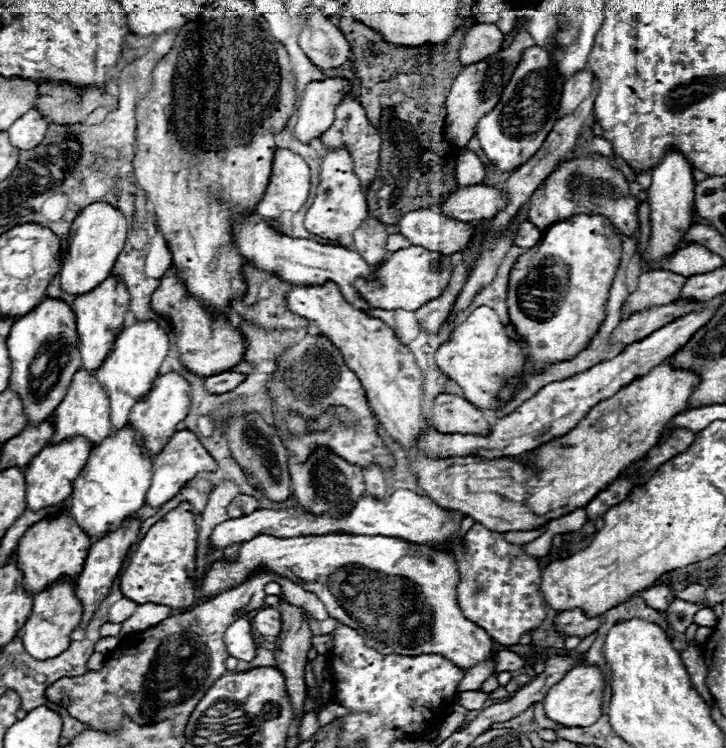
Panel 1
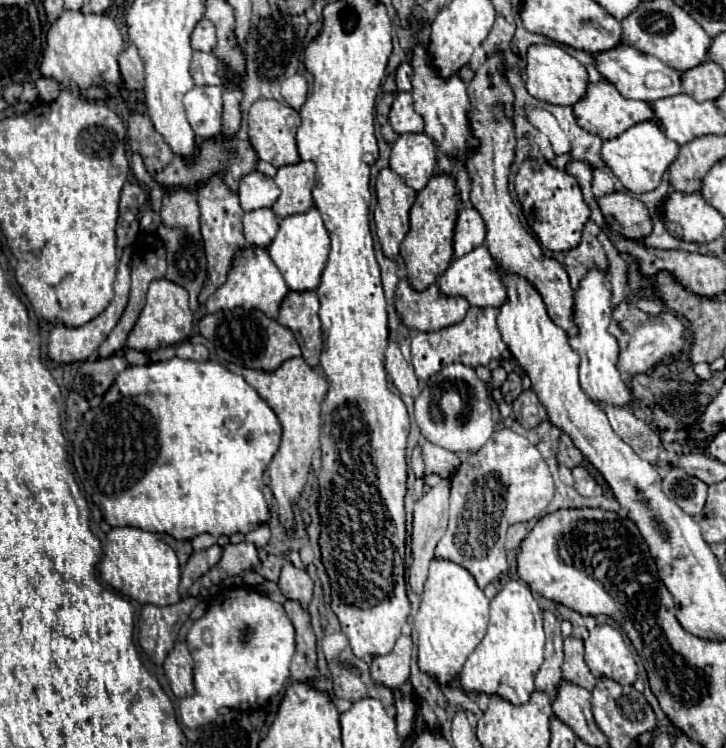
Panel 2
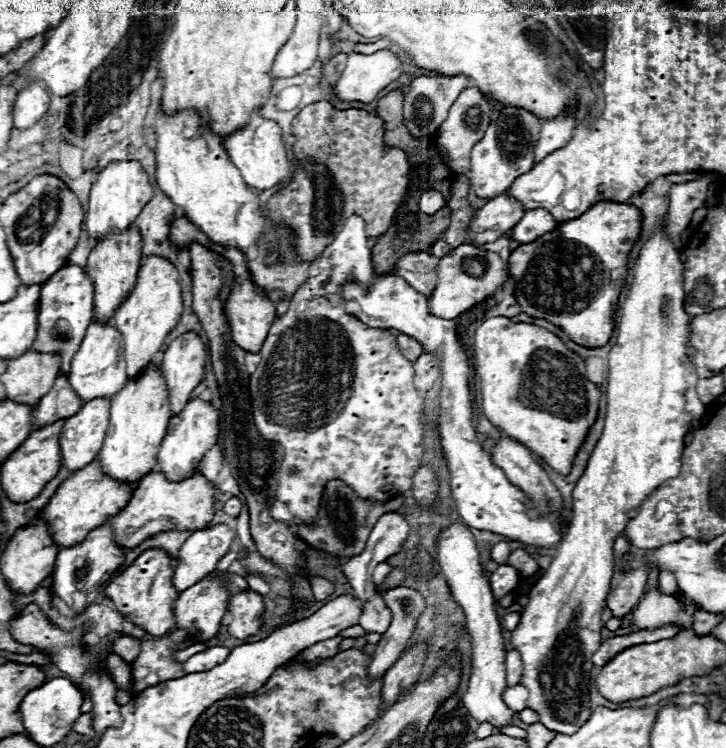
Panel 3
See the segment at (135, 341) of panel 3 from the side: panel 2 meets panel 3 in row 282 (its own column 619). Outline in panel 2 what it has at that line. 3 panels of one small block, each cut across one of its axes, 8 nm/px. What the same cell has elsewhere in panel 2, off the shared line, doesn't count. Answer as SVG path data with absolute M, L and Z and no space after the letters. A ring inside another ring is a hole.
M646 120L640 124L634 124L626 132L622 132L616 138L610 138L602 144L602 160L604 164L614 172L614 176L632 192L632 194L644 194L650 190L656 190L664 172L668 170L670 162L678 156L678 144L674 140L668 140L656 122Z

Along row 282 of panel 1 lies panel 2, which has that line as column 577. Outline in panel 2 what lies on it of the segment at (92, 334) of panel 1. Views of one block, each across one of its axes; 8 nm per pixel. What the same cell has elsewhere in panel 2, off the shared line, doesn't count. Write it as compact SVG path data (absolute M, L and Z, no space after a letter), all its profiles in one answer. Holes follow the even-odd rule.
M600 80L596 84L590 84L586 90L586 98L582 98L582 102L576 102L572 106L574 110L574 118L578 122L580 128L584 128L590 134L600 136L602 140L610 140L620 136L624 130L628 130L630 126L644 122L644 120L656 120L654 112L650 108L648 102L640 102L640 100L626 100L608 80Z

